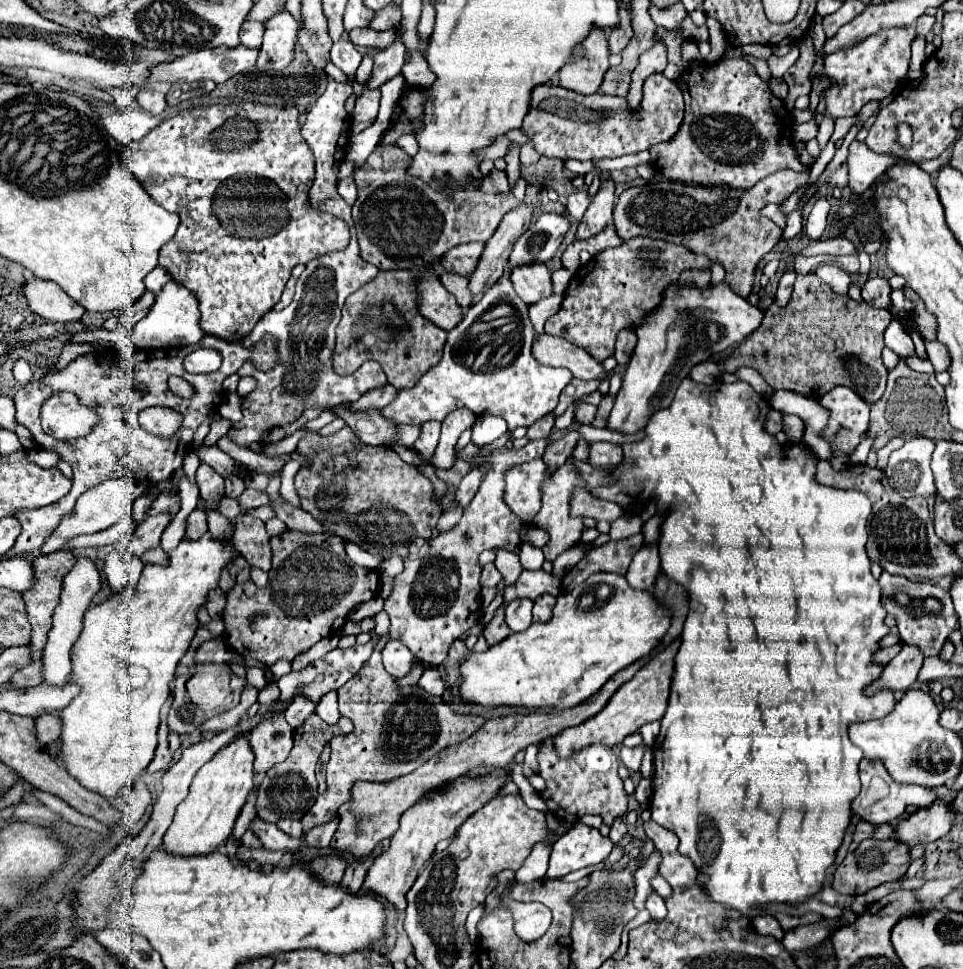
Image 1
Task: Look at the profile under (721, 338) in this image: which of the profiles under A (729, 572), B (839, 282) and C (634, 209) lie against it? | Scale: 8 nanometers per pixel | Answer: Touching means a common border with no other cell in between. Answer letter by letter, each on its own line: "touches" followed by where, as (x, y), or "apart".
A: touches (669, 406)
B: apart
C: touches (733, 290)

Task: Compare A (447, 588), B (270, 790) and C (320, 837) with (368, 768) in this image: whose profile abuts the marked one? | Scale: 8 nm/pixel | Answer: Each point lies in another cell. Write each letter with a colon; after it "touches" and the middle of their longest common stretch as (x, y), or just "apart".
A: touches (390, 623)
B: touches (344, 733)
C: touches (320, 824)

